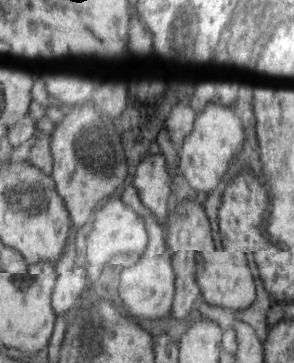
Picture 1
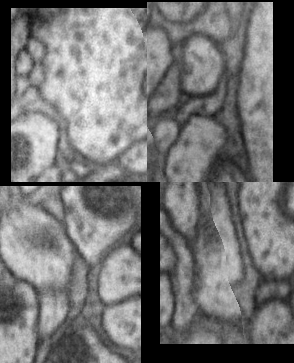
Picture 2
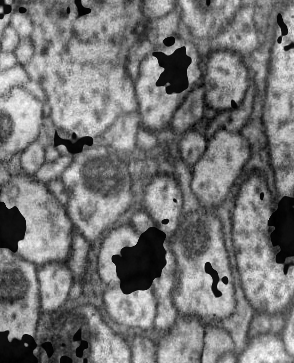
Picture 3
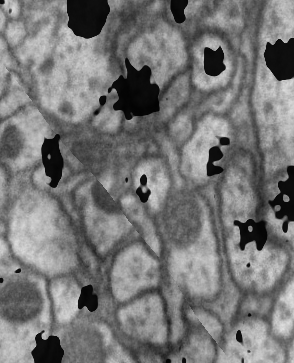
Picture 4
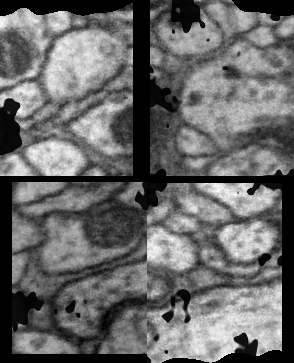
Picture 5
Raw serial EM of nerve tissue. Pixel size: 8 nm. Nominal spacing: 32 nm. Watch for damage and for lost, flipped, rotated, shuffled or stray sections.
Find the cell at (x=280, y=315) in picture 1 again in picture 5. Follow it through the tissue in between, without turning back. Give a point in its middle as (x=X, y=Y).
(x=41, y=319)

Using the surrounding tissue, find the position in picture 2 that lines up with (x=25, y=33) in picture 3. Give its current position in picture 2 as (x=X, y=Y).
(x=41, y=57)

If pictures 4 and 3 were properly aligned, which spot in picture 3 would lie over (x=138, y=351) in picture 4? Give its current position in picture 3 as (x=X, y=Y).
(x=126, y=334)

